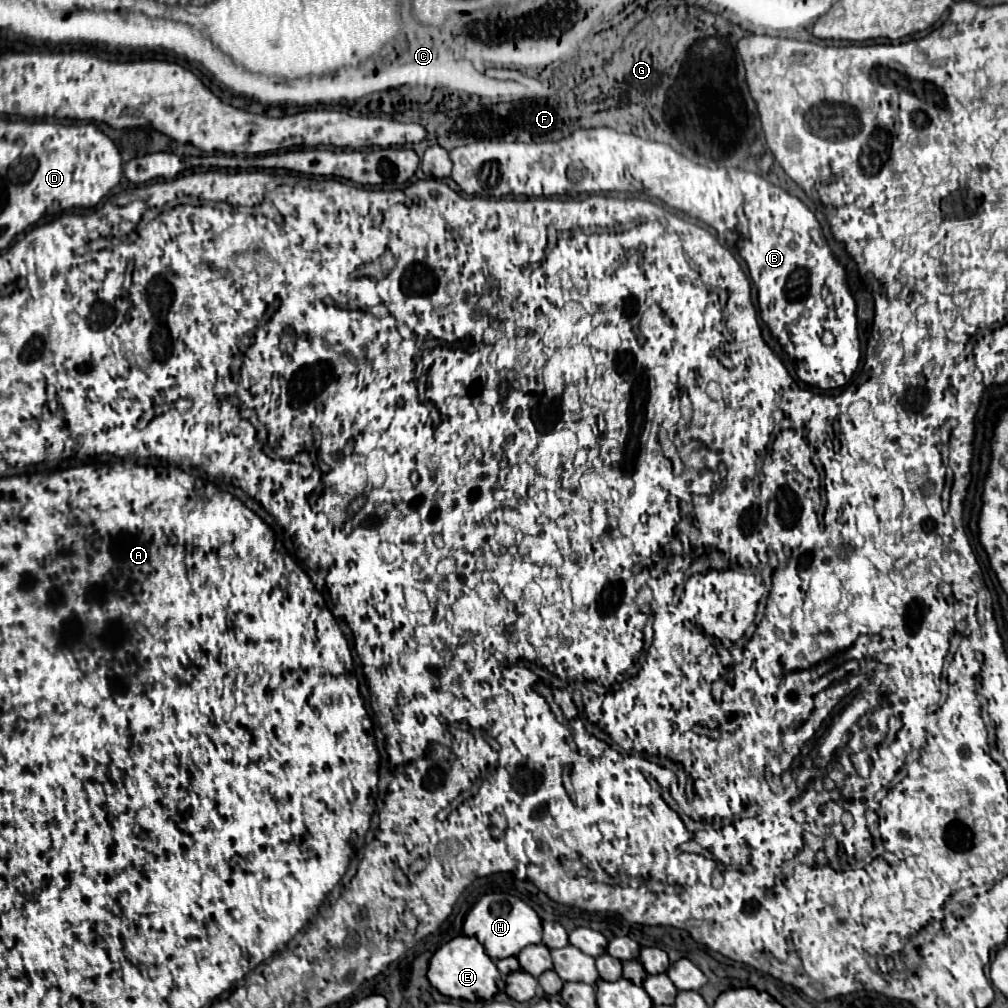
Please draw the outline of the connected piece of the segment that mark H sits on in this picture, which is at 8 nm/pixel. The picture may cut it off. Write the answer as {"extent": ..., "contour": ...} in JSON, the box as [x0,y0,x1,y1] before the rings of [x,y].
{"extent":[463,893,541,961],"contour":[[[489,893],[483,895],[465,917],[463,933],[477,937],[477,941],[485,947],[485,951],[489,951],[489,955],[493,955],[493,959],[497,961],[517,955],[523,947],[531,943],[541,943],[541,919],[527,903],[523,903],[515,895]]]}

